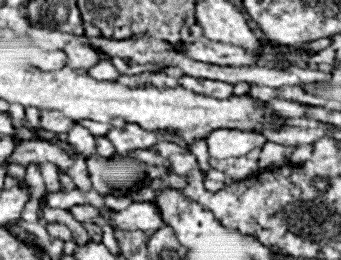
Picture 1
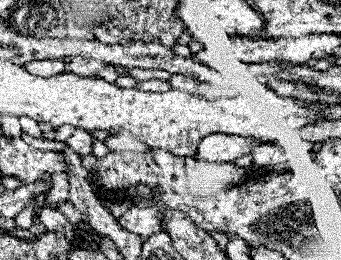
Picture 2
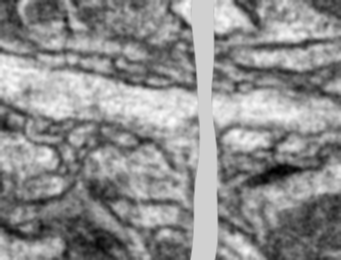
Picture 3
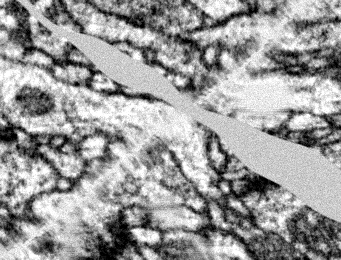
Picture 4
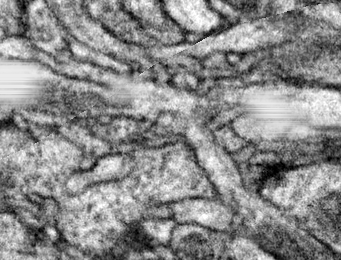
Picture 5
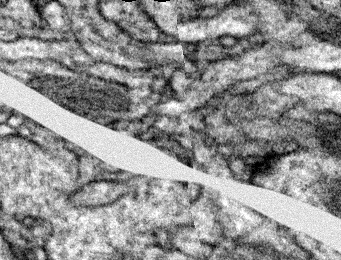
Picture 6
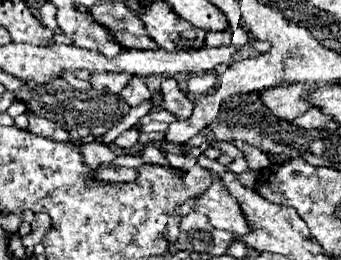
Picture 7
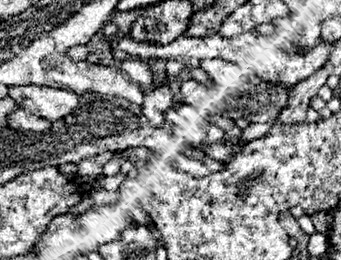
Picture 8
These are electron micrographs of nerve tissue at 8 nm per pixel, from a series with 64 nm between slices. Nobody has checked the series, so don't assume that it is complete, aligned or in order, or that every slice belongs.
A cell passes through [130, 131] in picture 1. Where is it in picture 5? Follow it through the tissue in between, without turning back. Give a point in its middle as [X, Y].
[163, 127]

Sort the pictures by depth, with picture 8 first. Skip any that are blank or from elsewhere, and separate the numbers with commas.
8, 7, 6, 5, 4, 3, 2, 1

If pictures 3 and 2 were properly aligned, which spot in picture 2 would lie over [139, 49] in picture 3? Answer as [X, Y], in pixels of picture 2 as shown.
[142, 54]

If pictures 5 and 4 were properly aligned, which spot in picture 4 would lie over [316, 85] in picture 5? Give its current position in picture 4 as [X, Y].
[319, 73]

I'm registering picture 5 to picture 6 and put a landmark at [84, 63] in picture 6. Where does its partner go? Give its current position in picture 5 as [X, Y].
[69, 64]

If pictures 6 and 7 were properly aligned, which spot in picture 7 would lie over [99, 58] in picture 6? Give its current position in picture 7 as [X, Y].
[91, 64]

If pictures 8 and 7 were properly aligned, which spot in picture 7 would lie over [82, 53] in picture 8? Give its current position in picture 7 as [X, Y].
[265, 47]

